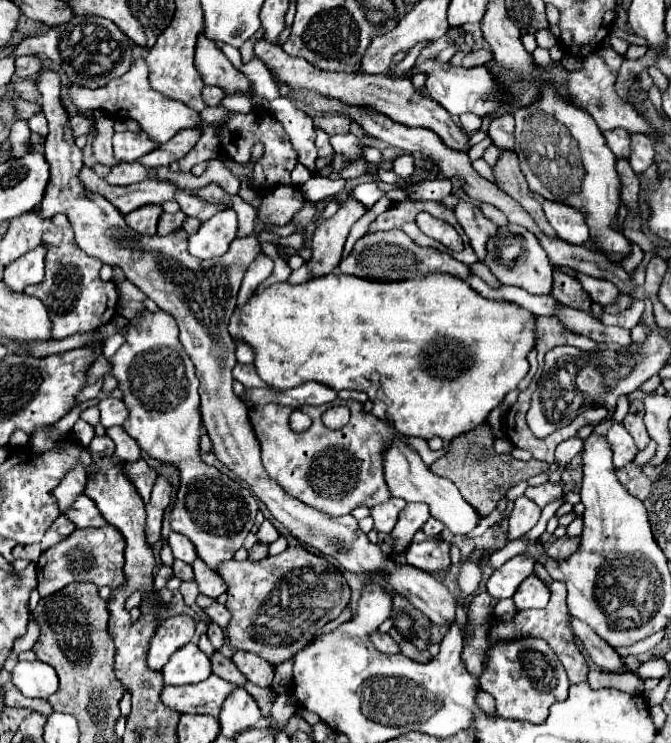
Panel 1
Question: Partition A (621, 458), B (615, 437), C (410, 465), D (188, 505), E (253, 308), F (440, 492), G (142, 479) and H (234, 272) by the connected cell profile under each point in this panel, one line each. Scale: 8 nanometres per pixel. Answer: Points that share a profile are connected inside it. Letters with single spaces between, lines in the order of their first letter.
A B
C F
D
E
G
H

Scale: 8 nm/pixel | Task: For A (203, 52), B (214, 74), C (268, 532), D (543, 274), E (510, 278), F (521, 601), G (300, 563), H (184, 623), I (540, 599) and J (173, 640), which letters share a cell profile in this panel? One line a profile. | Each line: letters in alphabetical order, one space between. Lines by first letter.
A B
C
D E
F I
G
H J

